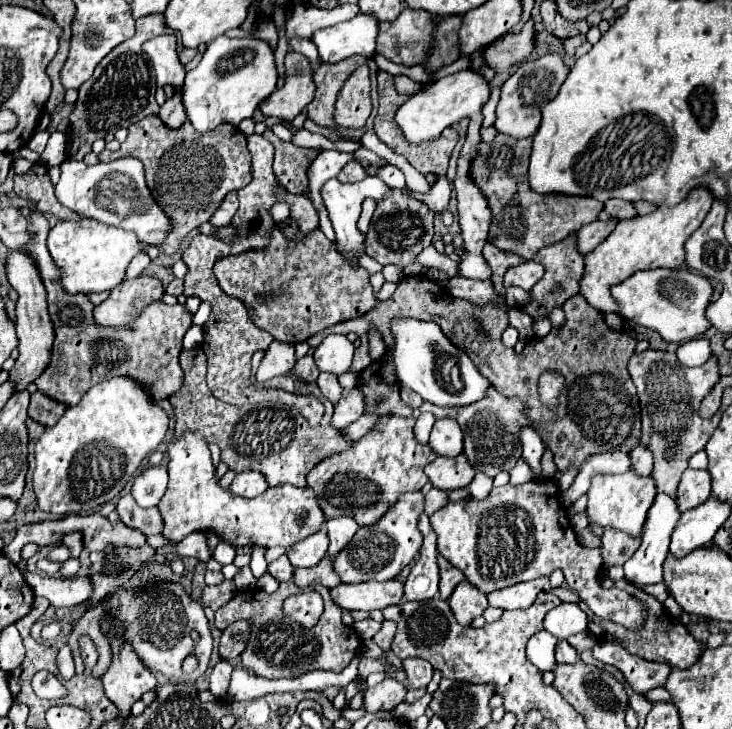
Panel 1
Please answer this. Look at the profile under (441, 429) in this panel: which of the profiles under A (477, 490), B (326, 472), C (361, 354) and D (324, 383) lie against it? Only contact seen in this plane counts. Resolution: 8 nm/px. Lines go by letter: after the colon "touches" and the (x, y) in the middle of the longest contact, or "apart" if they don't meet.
A: apart
B: touches (432, 449)
C: apart
D: apart

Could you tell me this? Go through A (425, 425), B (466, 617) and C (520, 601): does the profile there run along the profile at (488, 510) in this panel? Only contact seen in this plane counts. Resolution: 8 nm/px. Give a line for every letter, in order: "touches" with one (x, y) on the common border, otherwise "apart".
A: apart
B: touches (475, 587)
C: touches (517, 583)

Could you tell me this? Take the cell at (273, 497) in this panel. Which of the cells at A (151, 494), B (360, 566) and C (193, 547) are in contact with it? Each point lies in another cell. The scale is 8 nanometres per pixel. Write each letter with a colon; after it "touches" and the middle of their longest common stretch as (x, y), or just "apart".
A: touches (166, 487)
B: apart
C: touches (190, 533)

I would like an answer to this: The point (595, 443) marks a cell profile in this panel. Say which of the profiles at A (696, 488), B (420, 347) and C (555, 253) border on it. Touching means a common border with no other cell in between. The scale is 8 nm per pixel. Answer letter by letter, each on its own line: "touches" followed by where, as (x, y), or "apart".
A: apart
B: touches (445, 336)
C: touches (568, 299)

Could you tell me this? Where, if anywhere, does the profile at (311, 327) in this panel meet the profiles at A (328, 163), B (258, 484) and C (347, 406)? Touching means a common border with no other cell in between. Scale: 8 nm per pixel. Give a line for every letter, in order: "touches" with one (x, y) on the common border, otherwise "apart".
A: touches (326, 236)
B: apart
C: apart

